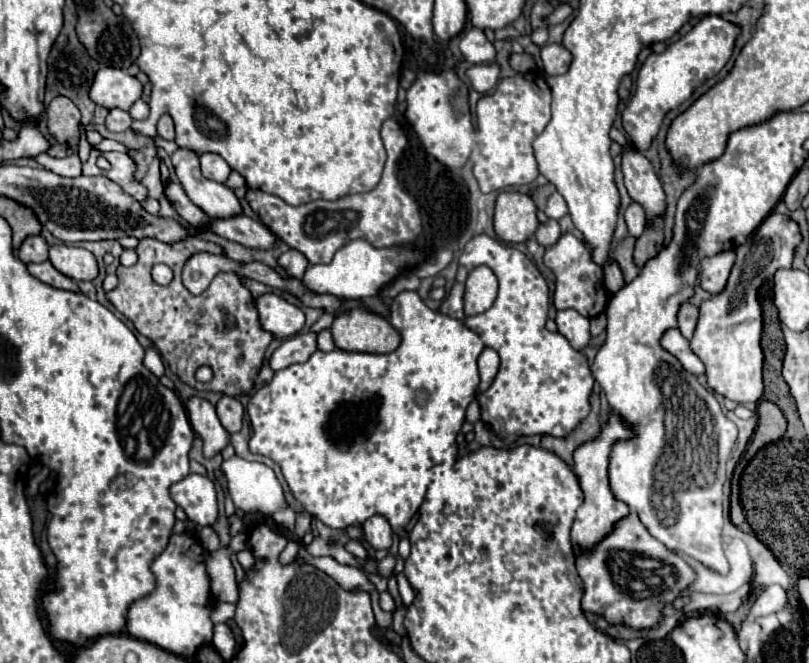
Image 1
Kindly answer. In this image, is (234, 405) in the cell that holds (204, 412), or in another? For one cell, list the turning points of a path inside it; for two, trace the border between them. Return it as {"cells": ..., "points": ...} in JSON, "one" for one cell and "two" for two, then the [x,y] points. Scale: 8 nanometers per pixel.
{"cells":"two","points":[[215,406],[218,419],[222,422],[224,429],[231,434]]}

